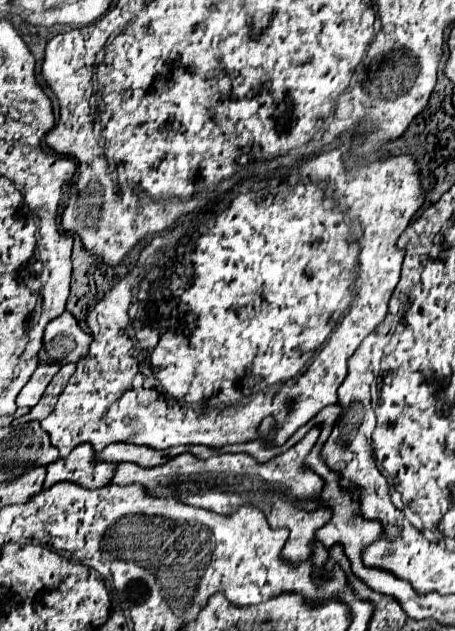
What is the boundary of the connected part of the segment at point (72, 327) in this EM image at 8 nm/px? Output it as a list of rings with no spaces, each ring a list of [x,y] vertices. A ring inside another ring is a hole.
[[[64,312],[46,326],[44,346],[38,358],[40,362],[60,366],[68,362],[78,362],[80,356],[86,354],[90,342],[92,336],[78,326],[78,320],[70,312]]]

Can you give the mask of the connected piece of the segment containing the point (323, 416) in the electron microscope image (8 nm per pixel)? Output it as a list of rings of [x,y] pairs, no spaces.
[[[332,404],[332,406],[326,406],[320,414],[316,414],[316,418],[312,418],[312,422],[308,422],[308,424],[304,424],[302,428],[300,428],[300,432],[302,434],[306,434],[312,426],[316,426],[316,424],[322,424],[324,428],[322,428],[322,434],[320,434],[320,438],[318,438],[318,442],[322,442],[324,438],[328,438],[330,436],[330,432],[332,432],[332,426],[336,424],[336,418],[340,418],[340,404]]]

